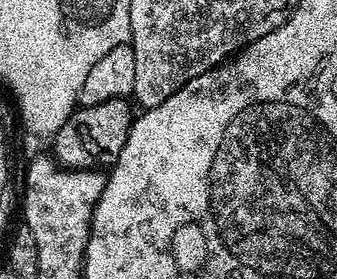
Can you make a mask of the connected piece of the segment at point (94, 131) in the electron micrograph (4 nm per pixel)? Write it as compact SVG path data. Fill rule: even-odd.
M119 97L110 99L106 103L98 103L94 107L77 108L51 138L50 144L53 149L51 152L55 160L59 161L65 169L100 171L115 165L116 157L122 151L122 147L126 147L128 132L131 131L134 120L133 106L128 104L125 98Z

